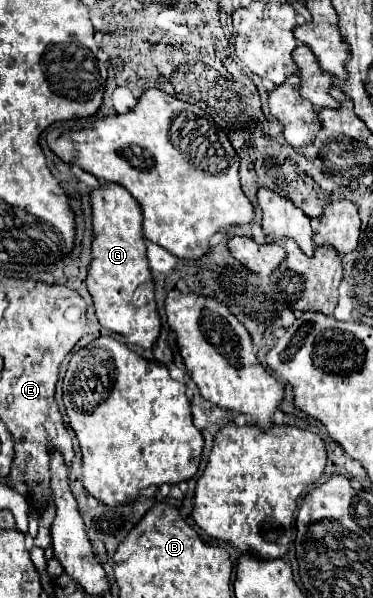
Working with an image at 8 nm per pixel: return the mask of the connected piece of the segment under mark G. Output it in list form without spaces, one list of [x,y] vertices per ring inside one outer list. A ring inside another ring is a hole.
[[[102,183],[100,189],[92,191],[92,225],[94,225],[94,243],[92,243],[92,263],[88,271],[88,291],[92,295],[96,317],[102,327],[112,333],[126,337],[130,345],[142,349],[152,349],[160,335],[160,315],[154,301],[154,277],[146,257],[146,239],[142,233],[142,213],[140,203],[122,187],[114,183]]]

